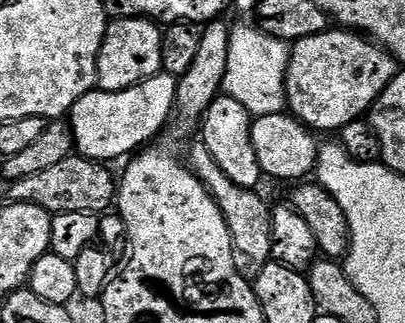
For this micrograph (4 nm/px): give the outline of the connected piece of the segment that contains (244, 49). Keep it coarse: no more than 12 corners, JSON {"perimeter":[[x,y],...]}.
{"perimeter":[[230,29],[221,85],[254,118],[286,113],[286,43]]}

